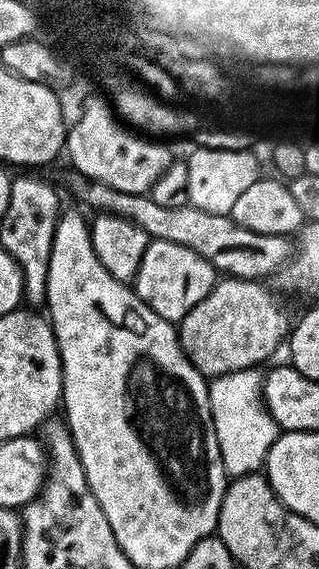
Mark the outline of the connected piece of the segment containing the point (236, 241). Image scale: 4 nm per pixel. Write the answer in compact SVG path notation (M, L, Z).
M69 169L68 182L81 202L81 207L89 206L92 212L115 212L123 214L138 228L148 233L149 239L170 240L170 244L182 244L182 248L190 248L198 252L221 275L230 278L250 278L268 280L272 274L283 270L294 253L294 242L283 234L263 234L250 232L250 228L242 228L231 216L202 212L202 208L187 205L182 208L162 208L154 204L148 194L131 194L118 192L118 188L110 188L110 184L98 184L98 180L90 180L90 176L82 176L77 170Z

